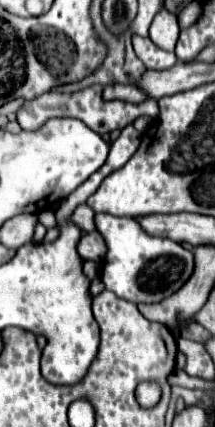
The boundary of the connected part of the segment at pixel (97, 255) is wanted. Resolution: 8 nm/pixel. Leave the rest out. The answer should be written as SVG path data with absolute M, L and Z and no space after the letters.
M98 231L86 233L80 241L78 241L78 255L82 259L90 259L90 261L102 261L106 255L106 243L102 239L102 235Z

